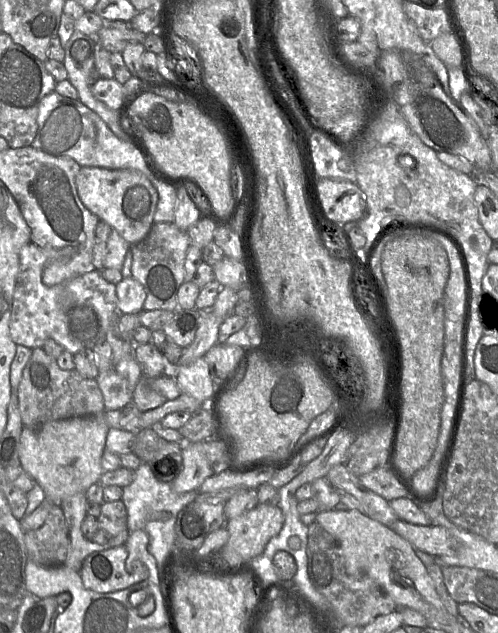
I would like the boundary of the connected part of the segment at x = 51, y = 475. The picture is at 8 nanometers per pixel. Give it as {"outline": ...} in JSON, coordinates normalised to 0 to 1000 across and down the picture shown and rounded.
{"outline":[[[209,652],[175,659],[104,664],[74,676],[46,671],[38,701],[40,735],[86,773],[92,788],[108,798],[120,799],[133,787],[155,779],[173,779],[185,765],[199,761],[209,746],[203,727],[219,678]]]}

